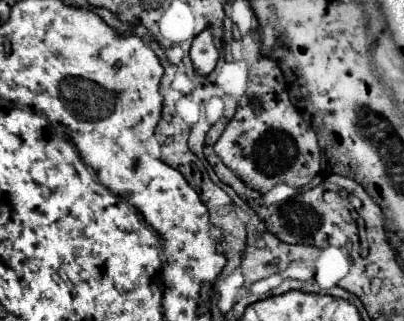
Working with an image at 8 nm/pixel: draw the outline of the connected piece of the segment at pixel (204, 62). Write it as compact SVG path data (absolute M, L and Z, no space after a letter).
M207 26L203 28L195 38L193 38L193 44L191 44L191 50L189 50L189 56L193 60L193 66L197 70L197 74L201 76L207 76L213 72L217 60L219 60L219 50L213 42L213 26Z

